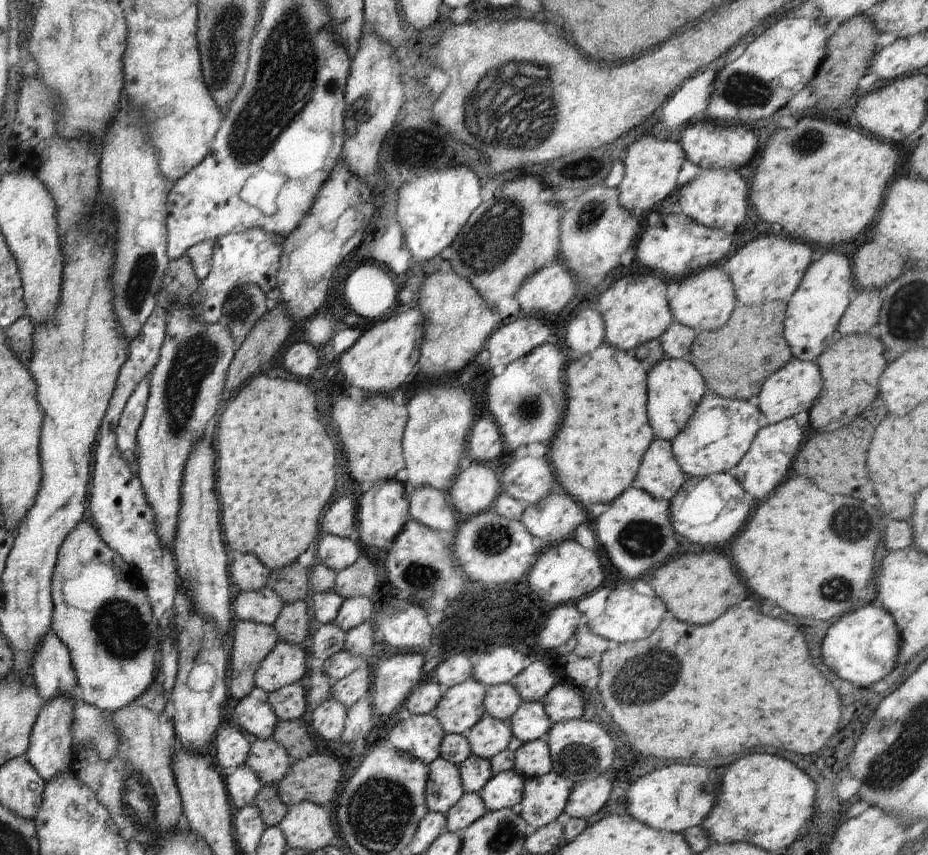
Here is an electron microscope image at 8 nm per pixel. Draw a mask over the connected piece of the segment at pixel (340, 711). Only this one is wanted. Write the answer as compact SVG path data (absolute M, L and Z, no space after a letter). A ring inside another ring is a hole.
M328 698L315 710L309 712L307 719L310 728L318 732L324 740L340 740L345 727L347 708L338 701Z

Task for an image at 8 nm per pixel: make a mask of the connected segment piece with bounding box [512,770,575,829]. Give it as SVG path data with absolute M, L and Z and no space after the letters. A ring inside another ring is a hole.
M553 770L536 778L525 778L522 800L512 810L535 829L546 826L564 815L574 785Z

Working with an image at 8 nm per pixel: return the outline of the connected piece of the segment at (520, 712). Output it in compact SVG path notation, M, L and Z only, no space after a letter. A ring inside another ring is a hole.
M523 701L520 708L509 718L508 723L513 735L523 743L545 738L553 727L553 722L539 701Z

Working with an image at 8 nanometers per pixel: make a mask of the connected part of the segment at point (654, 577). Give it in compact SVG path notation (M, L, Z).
M720 552L676 554L672 560L664 562L664 566L656 566L650 577L650 586L655 595L663 599L669 615L689 625L710 624L730 606L748 596L748 590L736 573L733 561L728 554Z

